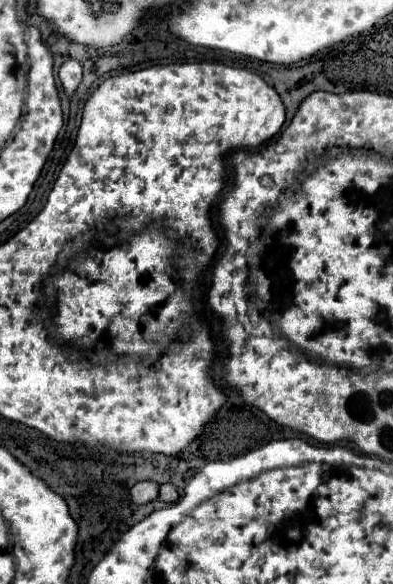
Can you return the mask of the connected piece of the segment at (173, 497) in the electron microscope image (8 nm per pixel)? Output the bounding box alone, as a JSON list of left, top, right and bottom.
[159,483,179,503]

